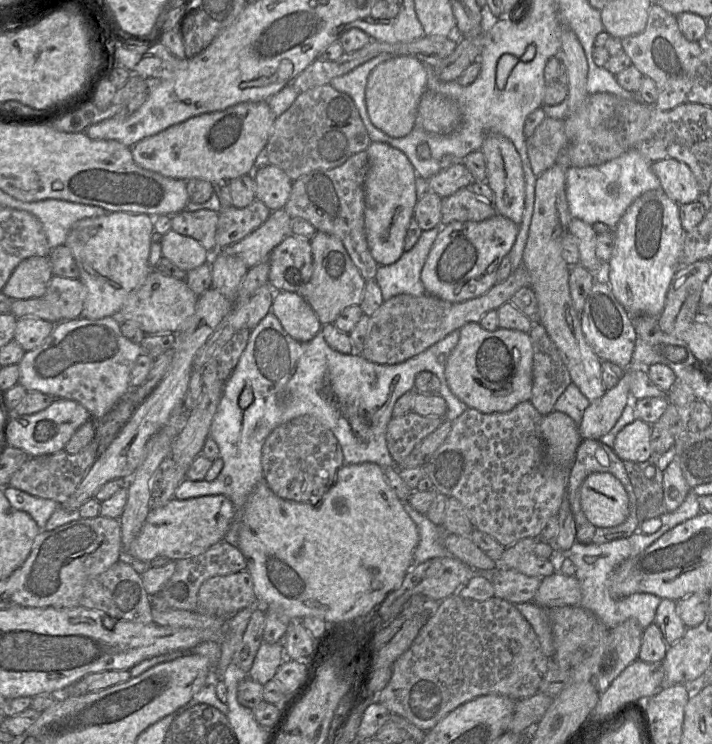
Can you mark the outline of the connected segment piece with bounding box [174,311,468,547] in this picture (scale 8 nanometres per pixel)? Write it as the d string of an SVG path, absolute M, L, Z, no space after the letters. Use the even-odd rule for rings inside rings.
M269 311L269 313L253 328L251 329L250 337L247 343L246 348L244 349L242 355L240 356L240 359L234 368L233 372L231 373L230 377L226 381L223 391L222 391L222 396L220 399L220 402L218 404L216 413L214 415L212 425L210 427L210 433L209 436L217 443L220 451L220 458L224 462L224 466L222 470L220 471L218 477L213 480L213 481L206 481L206 480L199 480L199 481L192 481L188 480L185 478L177 487L174 493L174 497L176 499L189 499L189 498L195 498L199 496L207 496L207 495L224 495L228 497L234 507L235 507L235 515L233 517L233 520L224 536L224 541L228 542L229 544L238 547L238 538L239 538L239 529L242 523L242 517L244 513L244 507L246 504L246 501L251 494L251 492L254 490L256 485L264 480L264 474L263 474L263 468L262 468L262 447L265 442L265 439L268 437L268 435L278 426L287 423L288 421L303 416L303 415L310 415L314 418L316 418L323 426L327 427L330 429L335 437L337 438L339 444L341 445L342 448L342 453L344 457L344 462L345 464L359 464L359 463L364 463L364 462L371 462L375 463L381 467L385 466L393 466L398 469L398 466L395 464L395 461L391 457L387 444L386 444L386 428L387 424L392 418L392 410L395 405L395 402L398 400L399 397L401 397L403 394L406 392L415 390L414 388L414 383L415 383L415 378L418 373L422 371L429 371L435 374L438 379L440 380L440 389L439 389L439 395L442 396L447 404L447 412L446 415L443 419L453 421L457 417L459 417L467 408L468 406L462 402L460 399L458 399L449 389L448 384L446 382L446 377L445 377L445 366L446 366L446 360L449 357L450 353L452 350L455 348L459 341L460 337L460 331L459 330L454 330L451 333L449 333L445 338L442 340L438 341L434 345L430 346L428 349L425 351L401 362L398 364L377 364L374 362L371 362L367 359L365 359L362 355L360 355L359 352L354 352L350 354L342 354L334 349L332 349L327 342L324 339L322 330L320 330L316 336L311 339L308 342L299 342L295 339L293 339L283 328L281 325L280 321L278 318L274 315L272 311ZM250 386L252 394L254 396L254 401L249 404L246 408L241 408L239 405L239 399L242 394L242 391L244 390L245 387Z

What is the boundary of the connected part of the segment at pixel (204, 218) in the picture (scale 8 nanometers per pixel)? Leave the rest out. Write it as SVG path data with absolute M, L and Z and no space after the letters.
M202 209L193 212L181 211L171 216L171 230L197 240L208 252L218 251L215 234L219 213Z

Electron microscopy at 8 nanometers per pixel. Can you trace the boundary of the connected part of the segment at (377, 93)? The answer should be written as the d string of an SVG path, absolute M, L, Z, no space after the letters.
M399 55L382 62L369 74L366 85L365 101L371 122L391 137L408 135L415 127L419 103L426 90L426 66L417 57Z

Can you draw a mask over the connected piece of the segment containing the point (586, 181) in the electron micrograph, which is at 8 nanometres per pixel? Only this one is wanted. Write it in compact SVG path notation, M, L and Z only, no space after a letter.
M630 149L601 165L569 167L566 172L566 198L570 215L590 225L601 222L614 229L635 199L647 191L661 189L651 163L640 152Z

